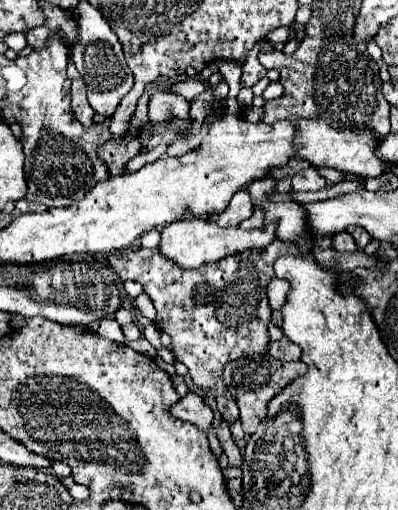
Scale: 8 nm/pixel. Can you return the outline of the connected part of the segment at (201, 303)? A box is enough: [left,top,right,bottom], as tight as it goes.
[106,239,290,399]

